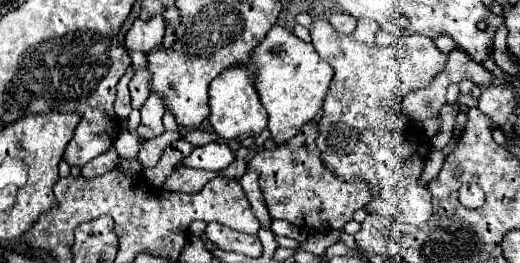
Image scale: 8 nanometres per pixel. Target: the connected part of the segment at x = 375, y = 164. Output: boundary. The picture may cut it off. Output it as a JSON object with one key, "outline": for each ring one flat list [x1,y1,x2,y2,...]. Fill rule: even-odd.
{"outline":[[357,18,357,27,352,35,338,33,326,19,314,19,310,27,312,45,316,53,332,65,336,71,326,101,322,117,318,119,316,147,324,167,336,175,340,181,366,181,372,189,372,201,366,205,366,213,382,215,388,219,398,219,400,223,422,225,432,215,432,197,426,185,420,183,426,155,430,151,430,141,416,127,416,121,400,109,402,97,418,89,428,87,434,77,444,69,446,55,438,51,432,39,422,35,394,37,380,29,380,25,370,18]]}

